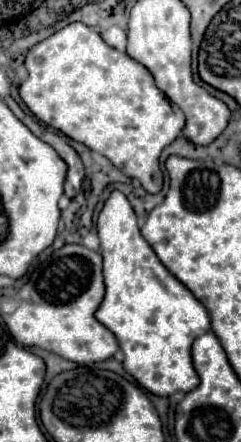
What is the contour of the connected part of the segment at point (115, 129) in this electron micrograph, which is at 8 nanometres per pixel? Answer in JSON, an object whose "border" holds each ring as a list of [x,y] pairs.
{"border":[[[70,23],[70,25],[66,25],[64,29],[60,29],[60,31],[56,31],[54,35],[50,35],[48,39],[40,41],[38,45],[34,45],[34,47],[28,51],[28,55],[26,55],[26,63],[24,63],[24,65],[26,65],[28,77],[26,77],[26,81],[20,85],[18,93],[20,93],[22,101],[26,103],[26,107],[28,107],[28,109],[30,109],[42,123],[46,123],[46,125],[50,125],[50,127],[62,131],[62,133],[68,135],[70,139],[80,141],[80,143],[84,143],[88,149],[92,149],[92,151],[96,151],[96,153],[108,157],[108,159],[112,161],[112,165],[118,167],[124,175],[128,175],[130,179],[138,179],[140,185],[142,185],[148,193],[158,193],[158,191],[162,189],[162,183],[164,183],[164,181],[162,181],[162,171],[160,171],[158,159],[160,159],[162,149],[164,149],[166,145],[170,145],[170,143],[180,135],[180,131],[182,131],[182,127],[184,127],[184,113],[178,109],[178,115],[176,115],[176,111],[174,111],[172,103],[168,101],[168,97],[154,85],[152,75],[150,75],[140,63],[136,63],[134,59],[130,59],[126,53],[116,51],[116,49],[112,49],[110,45],[106,45],[106,43],[102,41],[102,37],[100,37],[98,31],[86,27],[84,23]]]}

